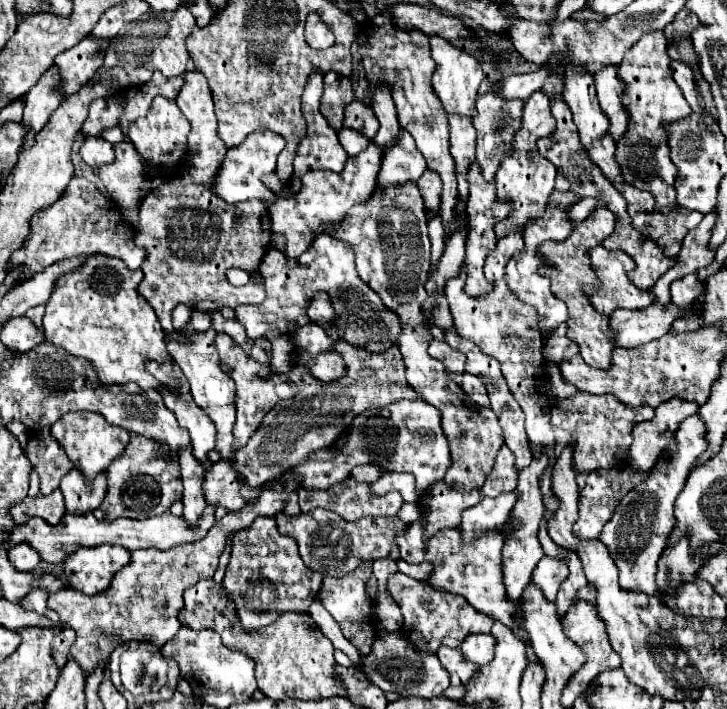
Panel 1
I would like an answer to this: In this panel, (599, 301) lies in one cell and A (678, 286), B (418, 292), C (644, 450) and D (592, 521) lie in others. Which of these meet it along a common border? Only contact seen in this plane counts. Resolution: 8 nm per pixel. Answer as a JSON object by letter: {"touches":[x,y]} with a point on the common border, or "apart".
{"A":"apart","B":"apart","C":"apart","D":"apart"}

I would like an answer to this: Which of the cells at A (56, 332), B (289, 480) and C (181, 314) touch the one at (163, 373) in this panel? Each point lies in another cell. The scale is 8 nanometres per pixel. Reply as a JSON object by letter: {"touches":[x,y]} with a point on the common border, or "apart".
{"A":{"touches":[151,373]},"B":"apart","C":"apart"}

